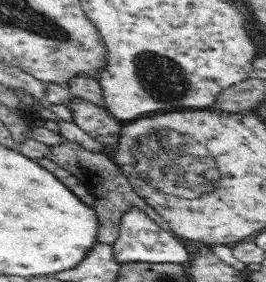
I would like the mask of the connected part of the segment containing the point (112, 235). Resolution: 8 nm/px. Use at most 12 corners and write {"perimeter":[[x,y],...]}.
{"perimeter":[[78,142],[46,157],[94,195],[98,242],[113,246],[133,209],[176,236],[138,196],[109,152]]}

